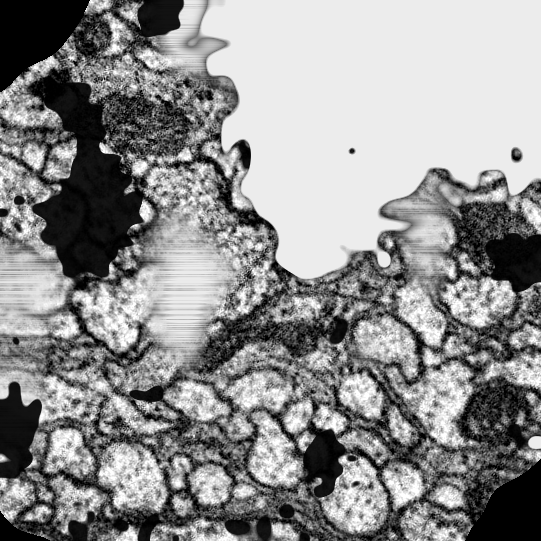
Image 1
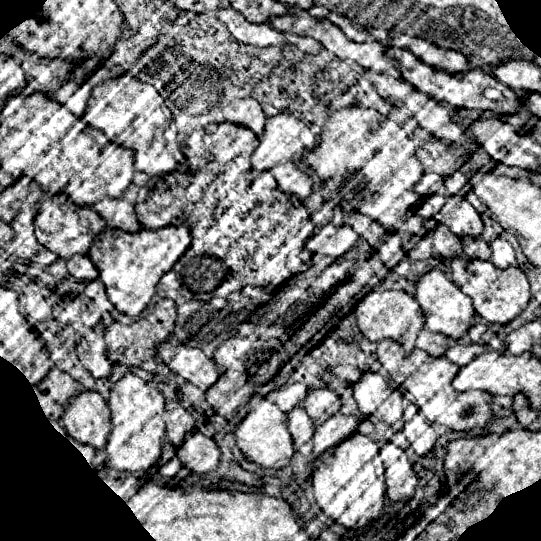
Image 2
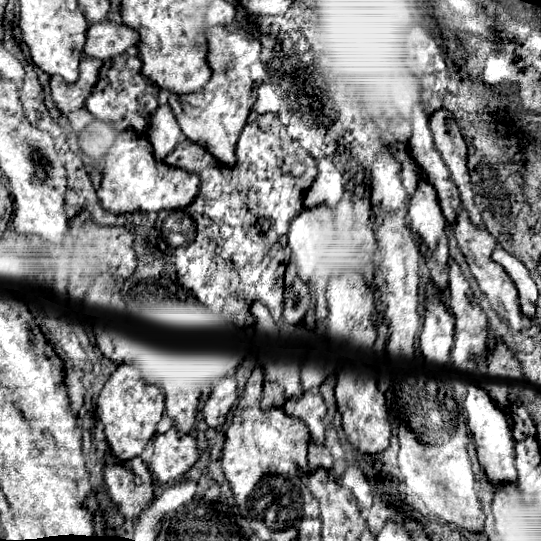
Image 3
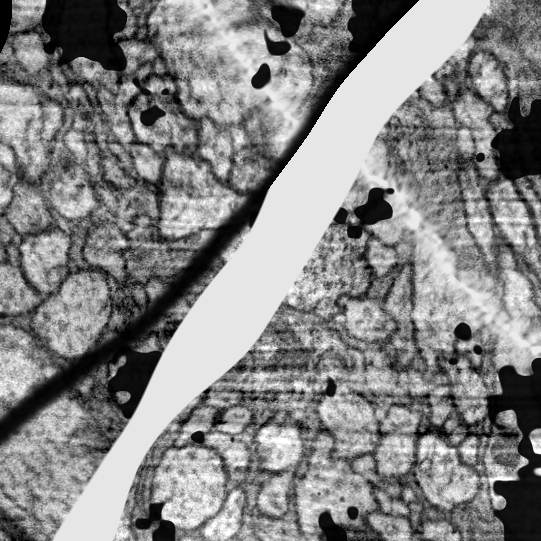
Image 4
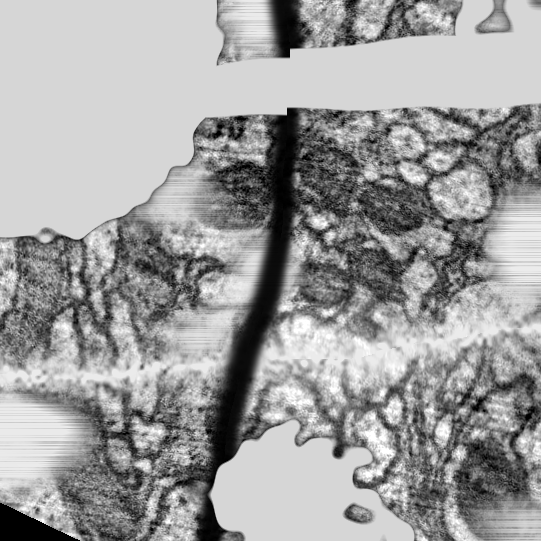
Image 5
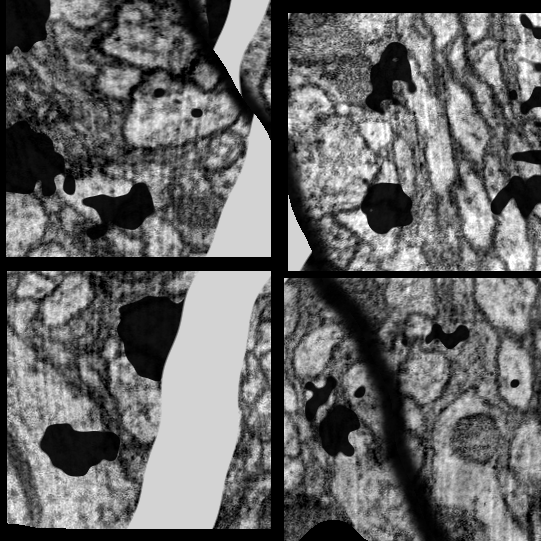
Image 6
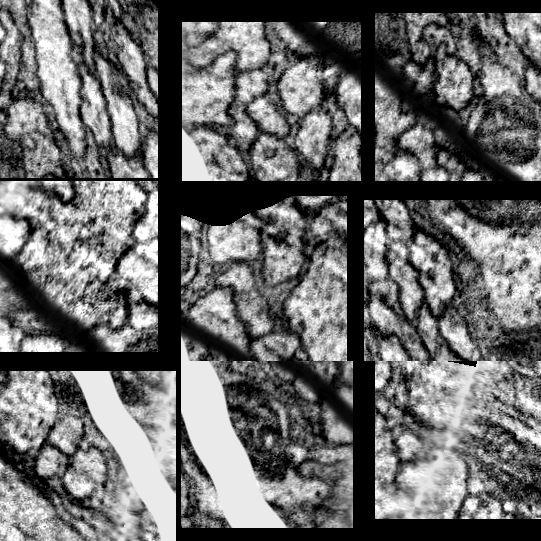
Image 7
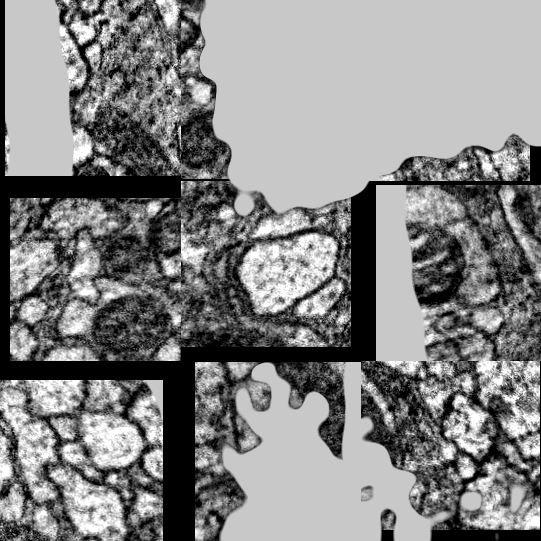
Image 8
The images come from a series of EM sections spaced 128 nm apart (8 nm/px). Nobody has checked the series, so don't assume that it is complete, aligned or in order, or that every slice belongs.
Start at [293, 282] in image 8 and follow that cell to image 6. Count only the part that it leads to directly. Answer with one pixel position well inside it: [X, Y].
[143, 406]

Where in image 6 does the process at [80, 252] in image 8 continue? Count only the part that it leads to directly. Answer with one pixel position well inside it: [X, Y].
[165, 249]

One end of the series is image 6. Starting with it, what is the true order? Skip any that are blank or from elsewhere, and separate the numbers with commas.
6, 7, 3, 1, 4, 2, 5, 8

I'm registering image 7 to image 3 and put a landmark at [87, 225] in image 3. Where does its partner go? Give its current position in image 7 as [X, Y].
[308, 462]

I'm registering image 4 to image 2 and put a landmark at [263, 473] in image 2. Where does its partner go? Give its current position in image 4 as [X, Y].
[98, 402]

